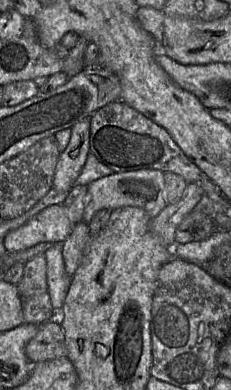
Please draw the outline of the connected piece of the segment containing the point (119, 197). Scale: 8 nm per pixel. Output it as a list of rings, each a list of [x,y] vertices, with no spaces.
[[[139,169],[112,173],[87,185],[82,221],[88,225],[96,212],[100,210],[112,211],[123,207],[139,207],[153,219],[166,206],[163,191],[164,173],[160,170]]]

